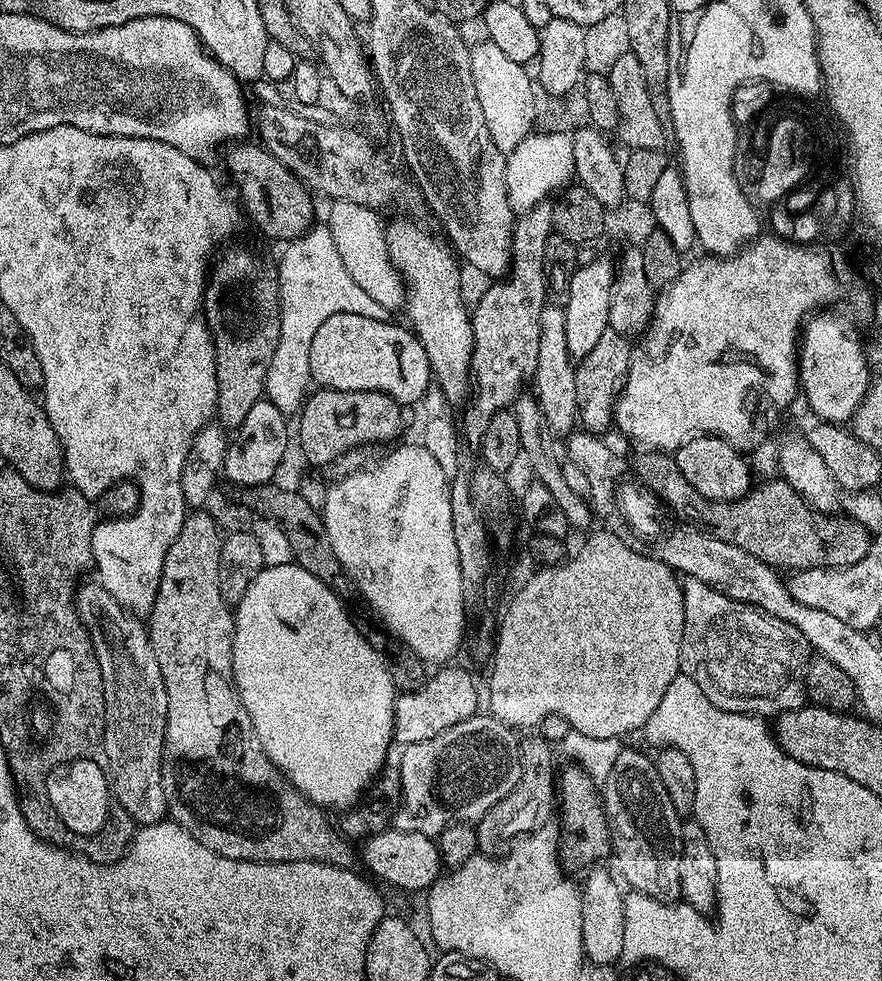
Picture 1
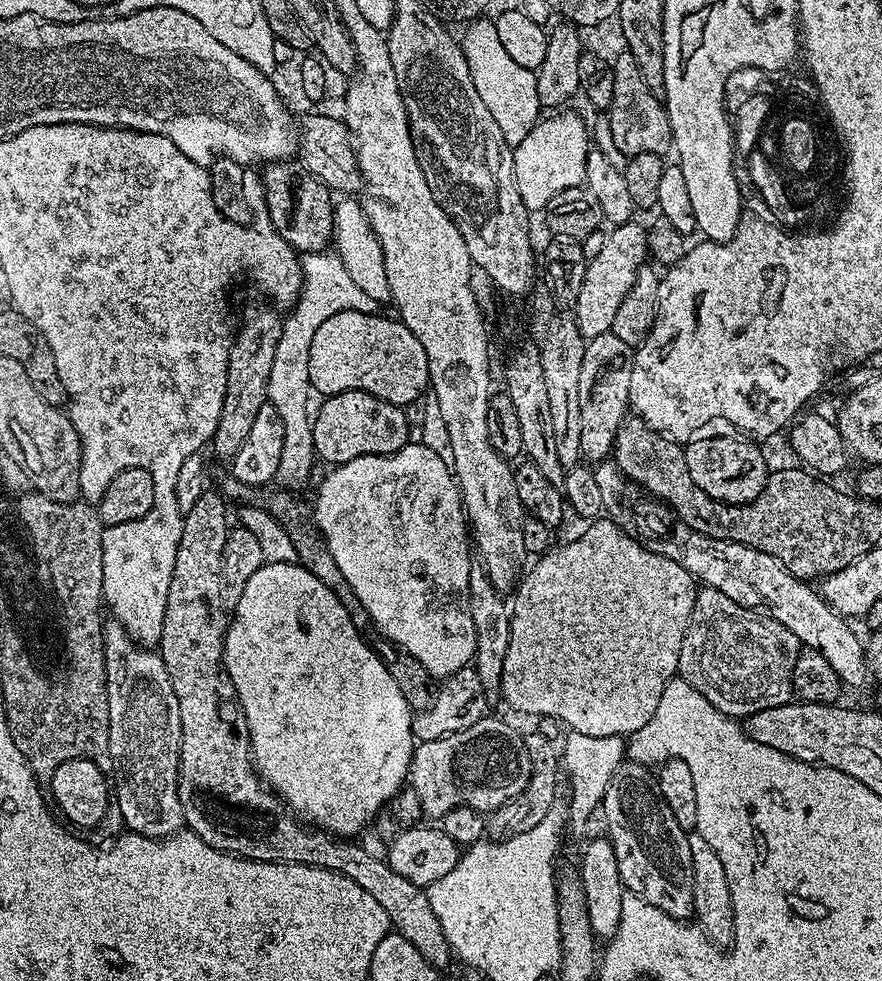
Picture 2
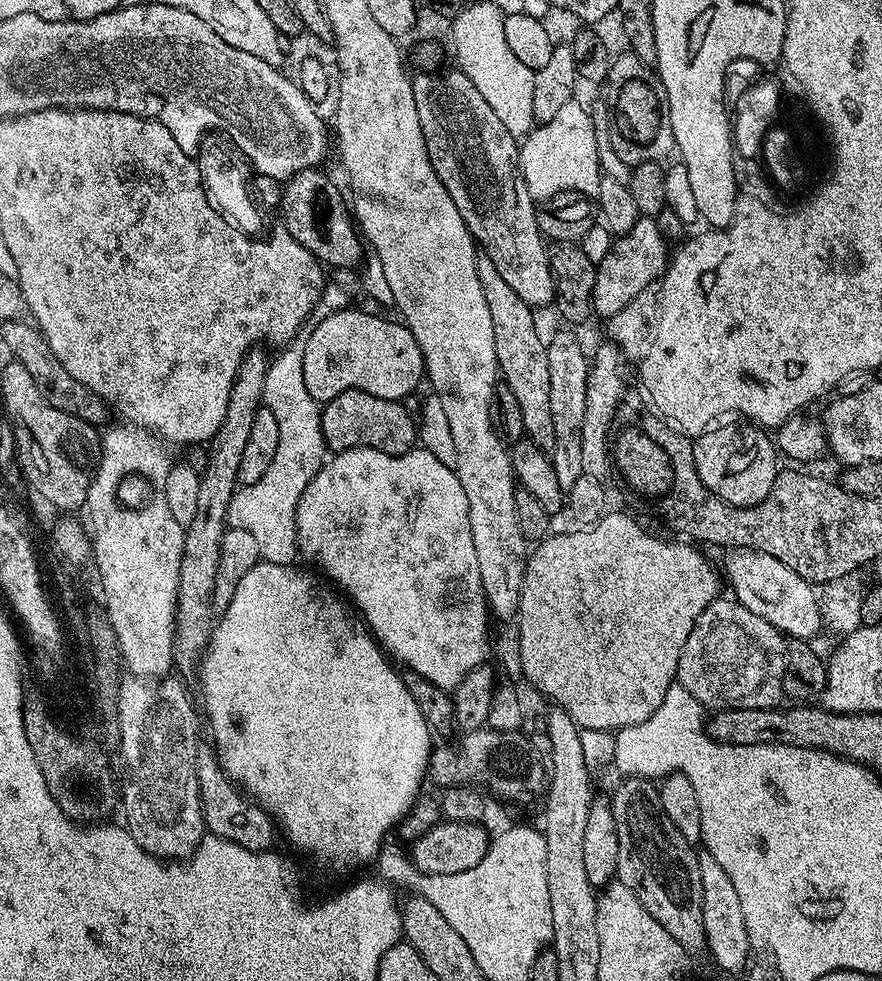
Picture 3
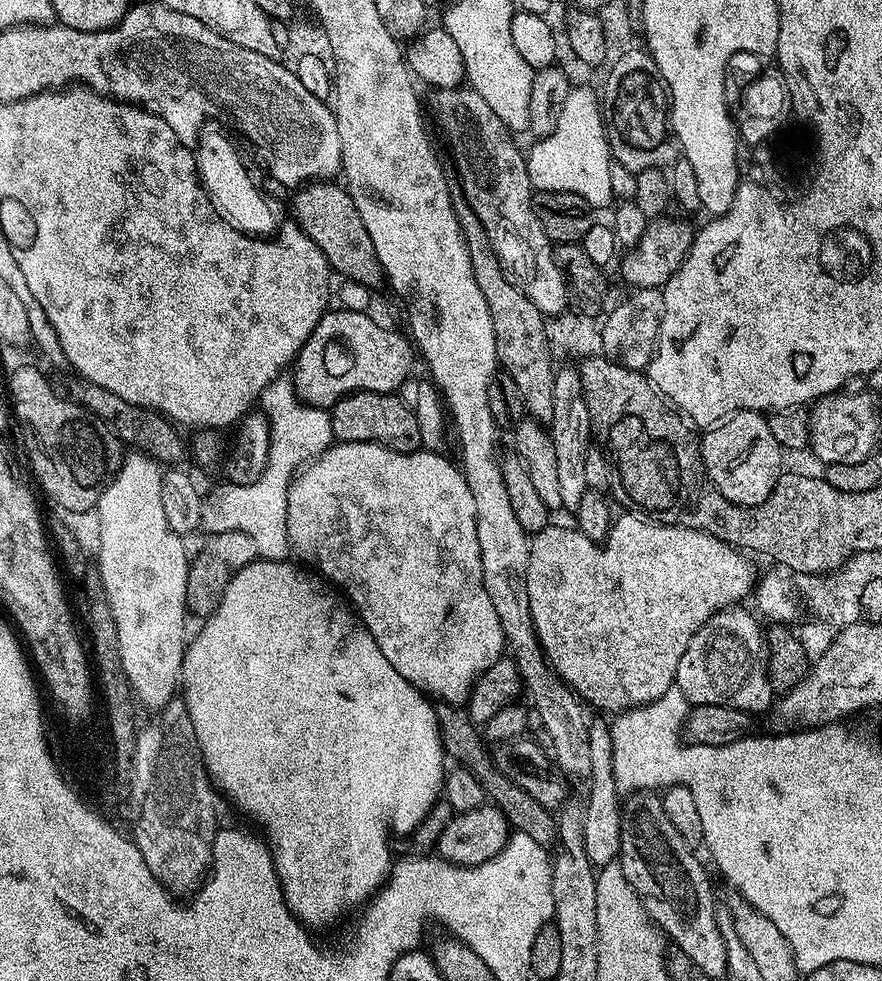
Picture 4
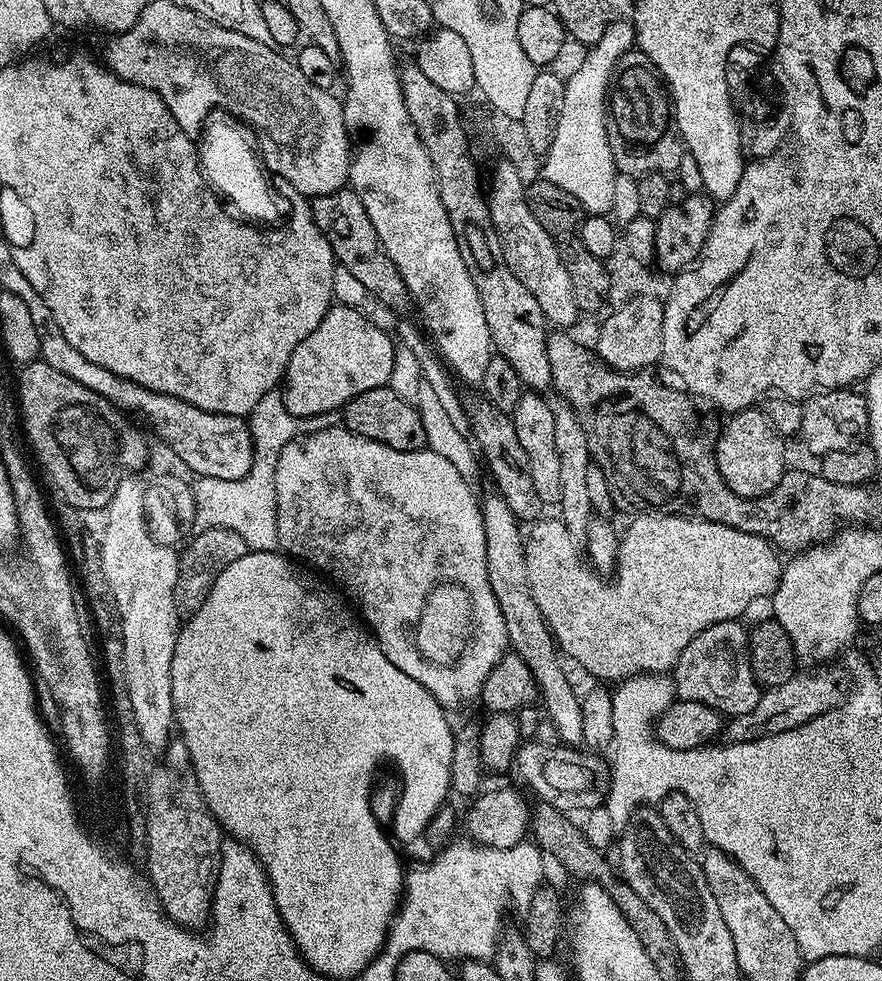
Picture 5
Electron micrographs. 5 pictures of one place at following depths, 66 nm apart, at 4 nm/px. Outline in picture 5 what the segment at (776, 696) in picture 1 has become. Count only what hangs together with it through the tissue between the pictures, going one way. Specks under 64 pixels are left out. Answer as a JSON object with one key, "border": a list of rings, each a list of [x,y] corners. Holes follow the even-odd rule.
{"border":[[[739,619],[718,622],[702,630],[702,634],[682,650],[674,669],[675,695],[679,699],[702,702],[728,718],[746,714],[758,706],[762,689],[748,661],[749,629],[740,623]]]}

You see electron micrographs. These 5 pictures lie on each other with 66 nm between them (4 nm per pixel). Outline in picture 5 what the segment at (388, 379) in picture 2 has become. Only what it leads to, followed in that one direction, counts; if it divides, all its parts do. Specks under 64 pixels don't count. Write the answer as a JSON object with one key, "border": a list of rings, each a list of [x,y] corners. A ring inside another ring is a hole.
{"border":[[[333,306],[326,318],[318,322],[318,330],[296,347],[282,381],[286,410],[292,416],[324,416],[335,408],[343,409],[349,400],[366,390],[387,385],[394,370],[397,345],[391,335],[388,337],[364,314],[359,308]]]}

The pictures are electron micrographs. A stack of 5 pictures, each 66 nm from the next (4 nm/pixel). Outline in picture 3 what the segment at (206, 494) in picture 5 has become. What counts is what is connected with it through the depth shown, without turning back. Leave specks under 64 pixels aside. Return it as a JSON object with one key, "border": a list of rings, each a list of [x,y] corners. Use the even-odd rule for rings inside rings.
{"border":[[[292,341],[279,352],[280,357],[268,365],[263,407],[269,408],[278,418],[278,450],[274,450],[274,462],[260,480],[237,487],[228,507],[228,528],[247,530],[258,541],[260,559],[265,564],[287,564],[297,559],[296,507],[306,486],[326,463],[326,449],[322,438],[321,405],[310,398],[303,373],[305,344]]]}

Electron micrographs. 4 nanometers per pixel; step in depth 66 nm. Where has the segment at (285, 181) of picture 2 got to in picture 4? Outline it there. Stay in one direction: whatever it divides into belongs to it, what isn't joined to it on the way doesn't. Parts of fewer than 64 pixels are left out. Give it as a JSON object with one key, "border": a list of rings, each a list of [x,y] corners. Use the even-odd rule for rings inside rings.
{"border":[[[309,182],[295,193],[296,201],[292,208],[296,211],[295,223],[310,237],[328,259],[333,273],[340,272],[345,281],[364,284],[376,290],[385,283],[384,268],[380,265],[378,254],[374,254],[374,242],[370,242],[370,233],[350,198],[347,187],[336,182]],[[340,187],[340,188],[339,188]],[[300,192],[300,193],[299,193]]]}

